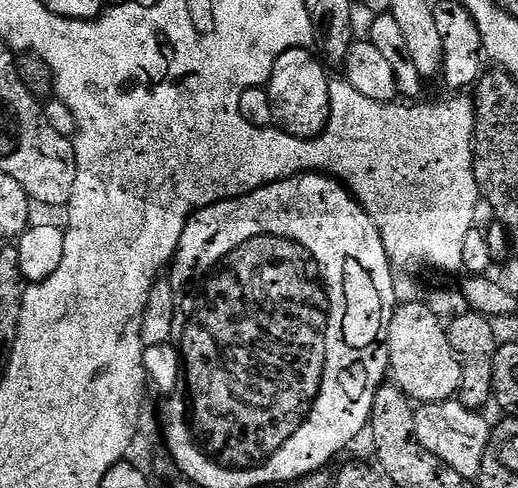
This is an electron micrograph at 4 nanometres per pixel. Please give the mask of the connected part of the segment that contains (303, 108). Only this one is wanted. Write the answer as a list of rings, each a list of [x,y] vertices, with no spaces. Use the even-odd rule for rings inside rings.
[[[309,48],[289,49],[276,59],[270,72],[268,88],[274,108],[274,125],[288,137],[309,141],[322,136],[331,124],[330,77],[318,57]]]

